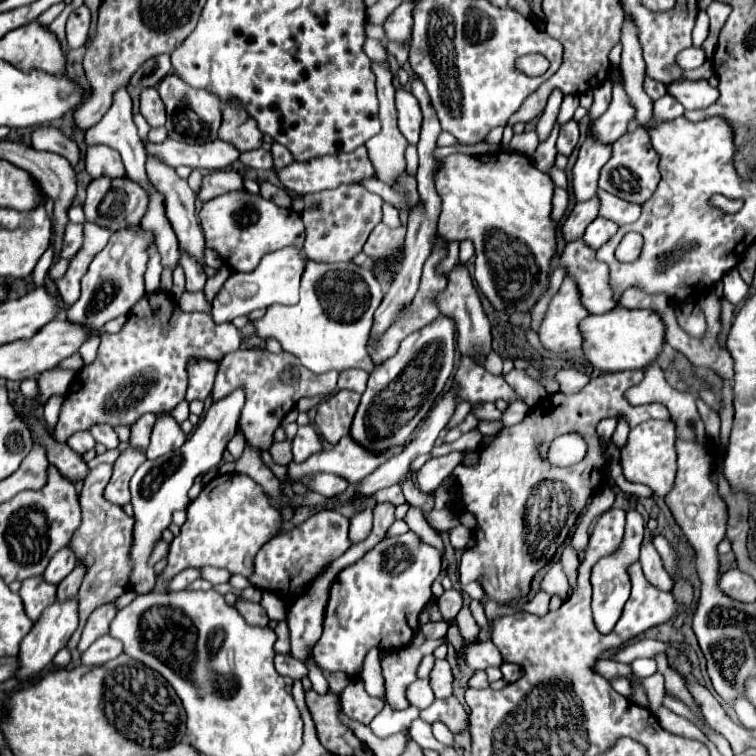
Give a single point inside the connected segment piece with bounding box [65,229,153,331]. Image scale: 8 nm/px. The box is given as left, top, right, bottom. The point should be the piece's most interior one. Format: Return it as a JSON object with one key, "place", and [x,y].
{"place":[114,282]}

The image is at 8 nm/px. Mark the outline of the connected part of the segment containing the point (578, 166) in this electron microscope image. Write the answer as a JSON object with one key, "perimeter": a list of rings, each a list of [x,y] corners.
{"perimeter":[[[585,139],[585,143],[579,149],[577,161],[571,169],[571,191],[575,201],[587,201],[595,195],[597,191],[597,175],[601,171],[601,167],[609,161],[611,155],[611,145],[609,147],[601,147],[601,143],[589,143],[589,139]]]}

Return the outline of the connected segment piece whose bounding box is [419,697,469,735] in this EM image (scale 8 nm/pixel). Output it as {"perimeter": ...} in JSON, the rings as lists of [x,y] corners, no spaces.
{"perimeter":[[[449,697],[449,699],[435,699],[435,703],[421,711],[419,717],[427,723],[435,723],[435,721],[443,721],[453,735],[459,735],[459,733],[465,733],[469,731],[469,717],[465,713],[465,707],[455,699],[455,697]]]}

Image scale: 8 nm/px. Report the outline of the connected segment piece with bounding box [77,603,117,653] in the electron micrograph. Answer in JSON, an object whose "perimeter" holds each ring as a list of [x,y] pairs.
{"perimeter":[[[107,603],[107,605],[97,607],[97,609],[89,615],[87,625],[85,625],[85,629],[83,629],[83,635],[81,635],[81,641],[79,641],[79,647],[77,647],[79,653],[83,653],[97,637],[109,633],[109,625],[111,625],[115,613],[117,613],[115,603]]]}

